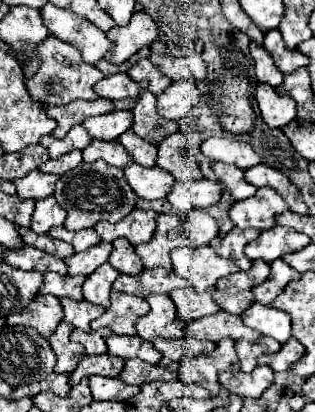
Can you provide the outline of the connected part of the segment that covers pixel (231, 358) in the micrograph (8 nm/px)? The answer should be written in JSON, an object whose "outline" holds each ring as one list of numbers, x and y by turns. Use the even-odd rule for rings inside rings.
{"outline":[[222,338,210,354,184,358,180,362,180,380,184,384,200,384,210,392,210,396,216,396,222,388,218,382,218,372,224,370,230,372,240,370,240,362,234,350,234,340,230,338]]}

